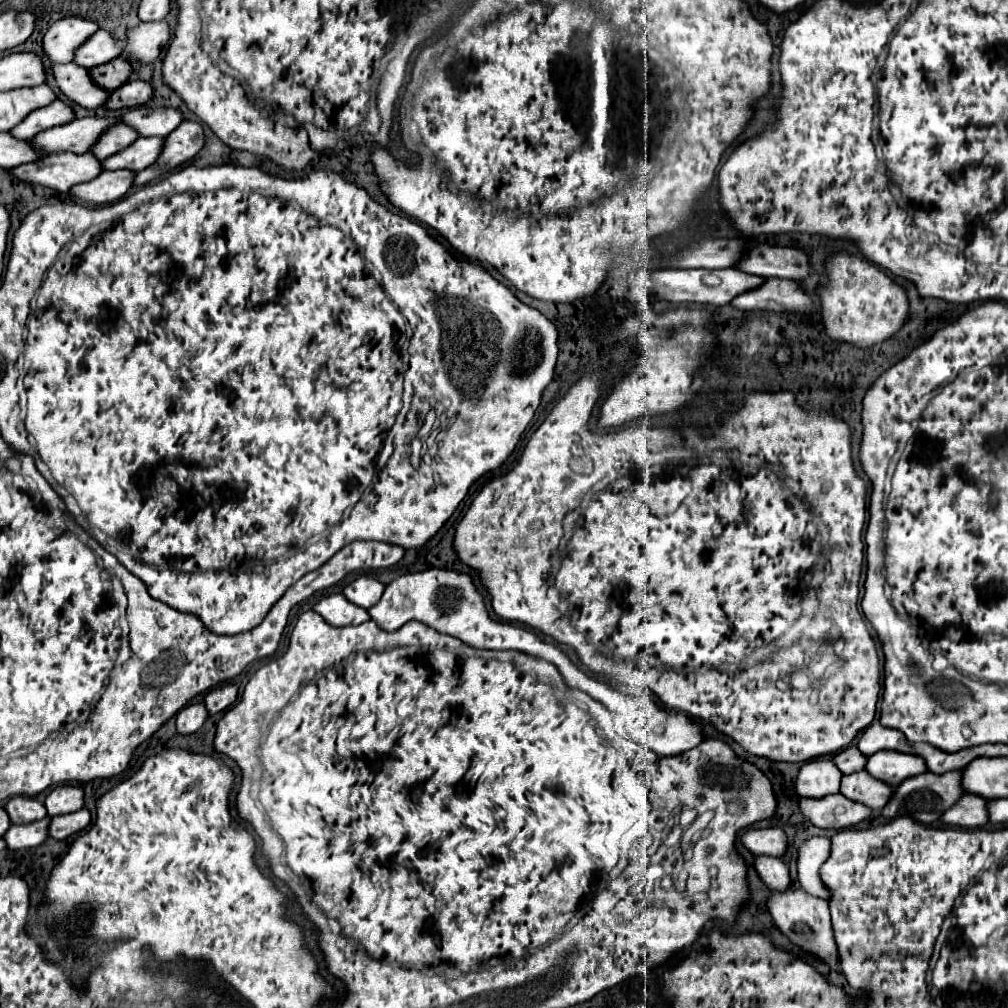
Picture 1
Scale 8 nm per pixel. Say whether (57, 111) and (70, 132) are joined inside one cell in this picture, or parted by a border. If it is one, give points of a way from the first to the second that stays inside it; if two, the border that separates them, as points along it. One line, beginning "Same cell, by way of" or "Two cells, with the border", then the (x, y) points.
Two cells, with the border (29, 140), (36, 137), (39, 133), (45, 132), (47, 129), (64, 125), (76, 119)

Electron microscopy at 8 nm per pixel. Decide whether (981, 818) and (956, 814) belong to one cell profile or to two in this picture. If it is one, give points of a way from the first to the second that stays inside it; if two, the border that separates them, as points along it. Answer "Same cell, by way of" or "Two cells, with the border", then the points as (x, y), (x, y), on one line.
Same cell, by way of (969, 812)

